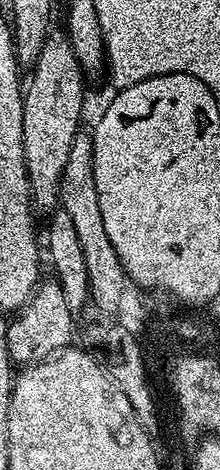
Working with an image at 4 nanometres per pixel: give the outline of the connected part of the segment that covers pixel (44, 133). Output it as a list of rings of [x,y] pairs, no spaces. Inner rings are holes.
[[[53,28],[38,55],[35,65],[31,66],[32,78],[27,78],[26,88],[23,90],[24,110],[22,111],[22,143],[24,144],[24,158],[28,182],[32,188],[32,199],[37,210],[51,211],[57,208],[60,196],[60,180],[62,171],[66,167],[66,155],[70,155],[70,147],[74,139],[81,132],[80,112],[84,109],[84,85],[86,78],[80,70],[78,59],[74,55],[74,47],[70,47],[70,39],[63,28]]]

